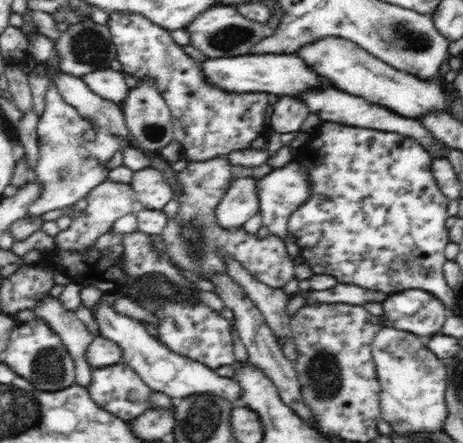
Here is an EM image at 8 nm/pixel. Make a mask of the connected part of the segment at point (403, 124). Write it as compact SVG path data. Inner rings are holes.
M321 87L321 89L309 89L305 93L298 95L308 107L311 113L317 113L321 121L329 121L333 123L341 123L351 127L371 128L379 131L390 131L401 135L406 135L416 139L434 158L445 157L445 145L436 137L425 129L423 123L419 123L417 118L403 117L397 113L393 113L386 107L369 103L362 97L350 95L346 92L337 90L334 87Z

